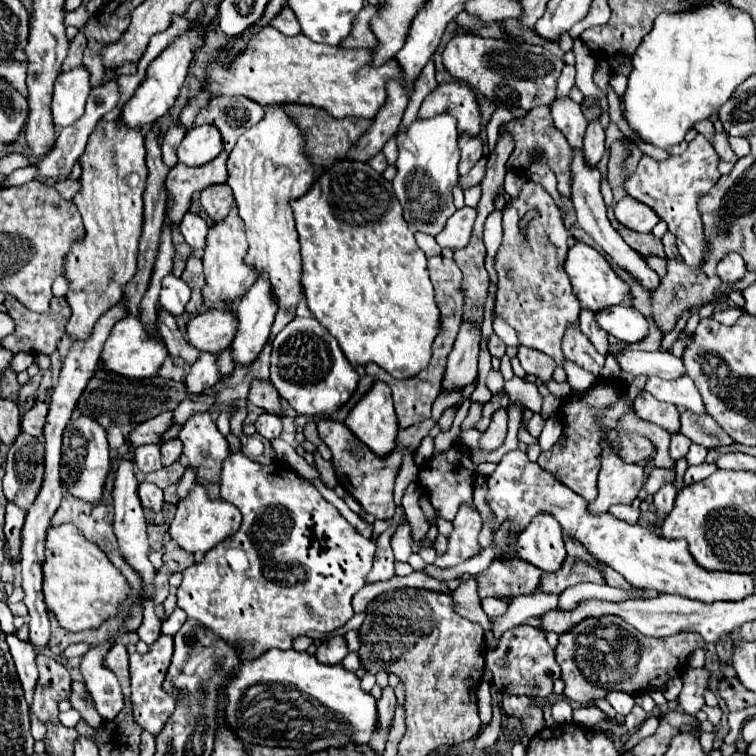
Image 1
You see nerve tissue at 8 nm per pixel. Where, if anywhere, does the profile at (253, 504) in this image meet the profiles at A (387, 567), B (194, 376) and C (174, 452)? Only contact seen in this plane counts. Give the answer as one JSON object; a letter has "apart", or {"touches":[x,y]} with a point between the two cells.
{"A":{"touches":[372,561]},"B":"apart","C":"apart"}

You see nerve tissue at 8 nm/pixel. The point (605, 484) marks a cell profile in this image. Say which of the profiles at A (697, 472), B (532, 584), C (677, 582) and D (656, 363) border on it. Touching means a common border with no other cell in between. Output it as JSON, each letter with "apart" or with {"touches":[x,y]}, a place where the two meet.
{"A":"apart","B":"apart","C":{"touches":[594,513]},"D":"apart"}

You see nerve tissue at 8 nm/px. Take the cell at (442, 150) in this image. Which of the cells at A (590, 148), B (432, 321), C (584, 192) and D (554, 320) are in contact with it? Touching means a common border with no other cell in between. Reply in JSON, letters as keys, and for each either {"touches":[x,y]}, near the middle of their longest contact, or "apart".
{"A":"apart","B":{"touches":[400,207]},"C":"apart","D":"apart"}

